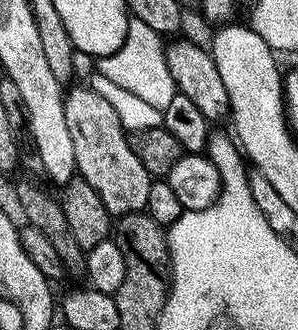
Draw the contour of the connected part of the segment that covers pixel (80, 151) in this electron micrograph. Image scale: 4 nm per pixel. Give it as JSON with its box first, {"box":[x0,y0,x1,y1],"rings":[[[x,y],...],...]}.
{"box":[64,89,154,218],"rings":[[[92,89],[67,90],[64,98],[66,124],[74,138],[74,159],[78,177],[90,183],[113,218],[129,217],[145,212],[150,203],[150,193],[154,182],[150,171],[142,167],[130,140],[129,130],[124,130],[120,113],[100,93]]]}

